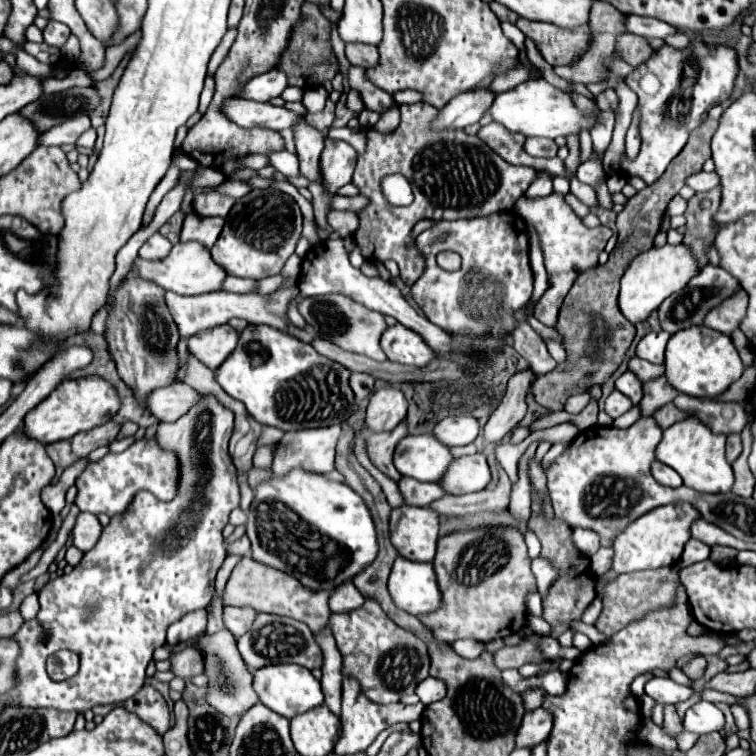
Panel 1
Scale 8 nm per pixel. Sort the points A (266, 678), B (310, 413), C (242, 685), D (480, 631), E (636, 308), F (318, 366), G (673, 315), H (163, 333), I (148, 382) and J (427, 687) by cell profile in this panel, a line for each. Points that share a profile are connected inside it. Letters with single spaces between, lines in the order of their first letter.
A
B F
C
D
E
G
H I
J

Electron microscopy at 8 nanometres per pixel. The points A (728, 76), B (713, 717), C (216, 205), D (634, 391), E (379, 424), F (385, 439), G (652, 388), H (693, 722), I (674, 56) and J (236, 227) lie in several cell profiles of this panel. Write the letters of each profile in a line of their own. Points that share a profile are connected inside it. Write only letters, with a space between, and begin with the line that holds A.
A I
B H
C
D
E
F
G
J

